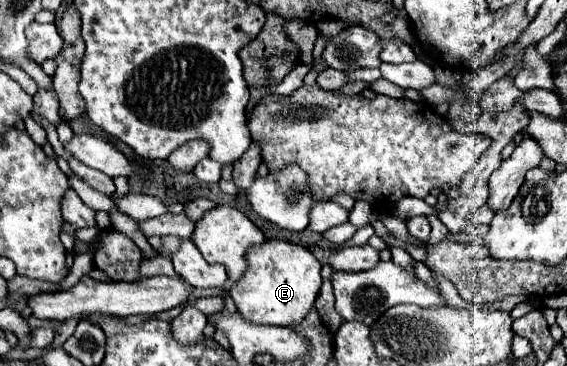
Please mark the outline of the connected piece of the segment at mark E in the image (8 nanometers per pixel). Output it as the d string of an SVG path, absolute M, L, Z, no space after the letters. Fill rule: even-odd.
M265 241L247 251L249 271L231 287L231 297L243 319L259 325L299 325L315 305L321 289L321 263L311 251L285 243L285 241Z

